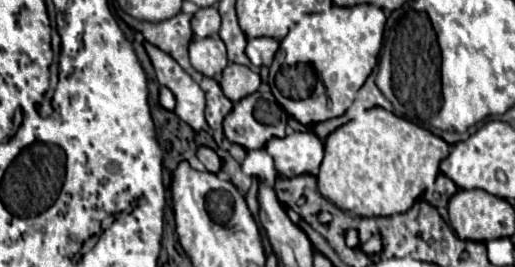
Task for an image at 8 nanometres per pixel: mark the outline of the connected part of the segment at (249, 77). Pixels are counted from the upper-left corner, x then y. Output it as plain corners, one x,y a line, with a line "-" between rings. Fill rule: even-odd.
231,63
225,67
225,71
221,73
219,85
223,89
223,93
233,101
239,103
243,97
255,93
255,89
259,89
261,85
261,77
251,71
247,65
237,65

